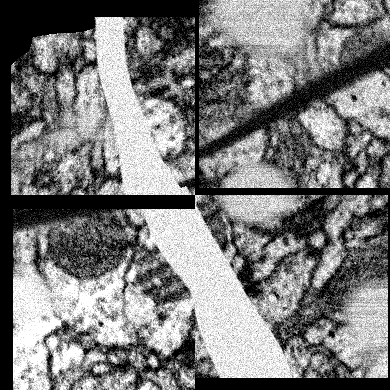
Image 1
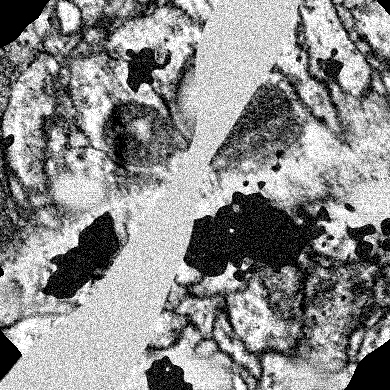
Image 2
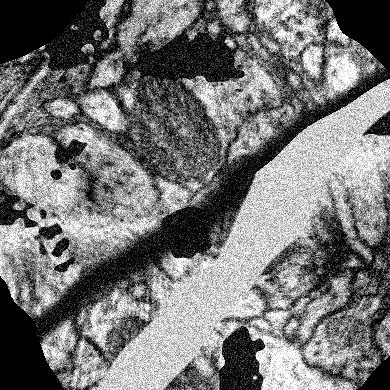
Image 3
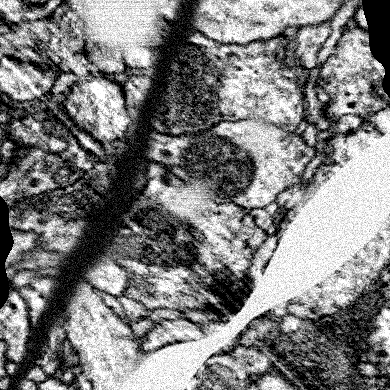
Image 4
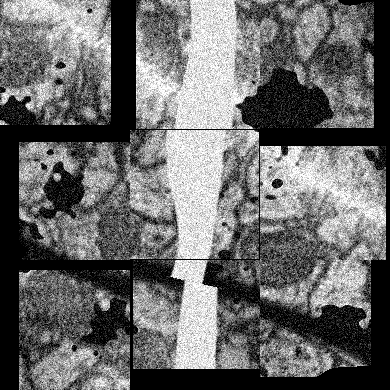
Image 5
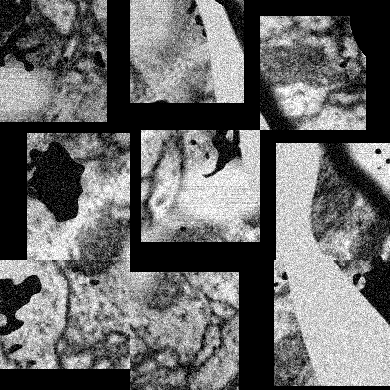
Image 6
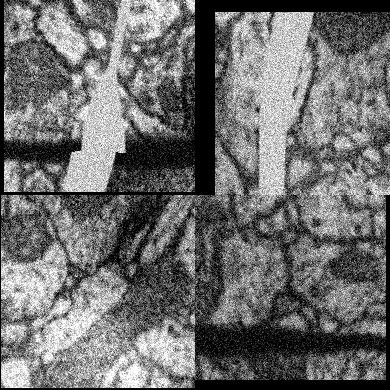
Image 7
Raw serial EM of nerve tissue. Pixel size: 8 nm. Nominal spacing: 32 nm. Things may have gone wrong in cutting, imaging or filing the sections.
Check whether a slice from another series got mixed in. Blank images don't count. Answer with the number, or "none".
none

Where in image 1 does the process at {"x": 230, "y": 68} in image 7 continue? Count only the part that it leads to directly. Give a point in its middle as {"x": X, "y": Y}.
{"x": 18, "y": 366}

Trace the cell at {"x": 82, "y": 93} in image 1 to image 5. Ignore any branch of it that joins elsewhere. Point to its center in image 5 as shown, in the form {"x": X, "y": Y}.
{"x": 310, "y": 29}

